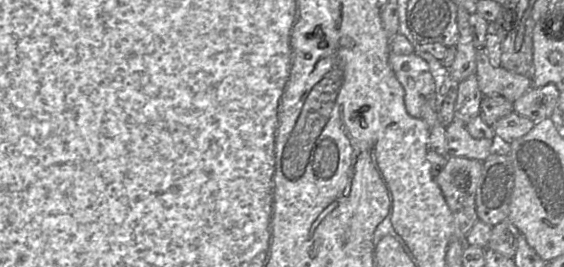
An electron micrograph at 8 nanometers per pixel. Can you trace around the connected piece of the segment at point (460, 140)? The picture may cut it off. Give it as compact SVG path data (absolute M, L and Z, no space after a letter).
M453 120L446 130L447 154L443 156L460 156L483 162L495 150L493 139L475 139L467 131L466 124Z

